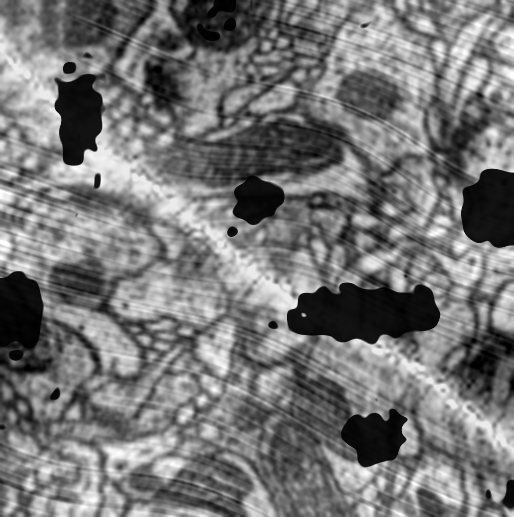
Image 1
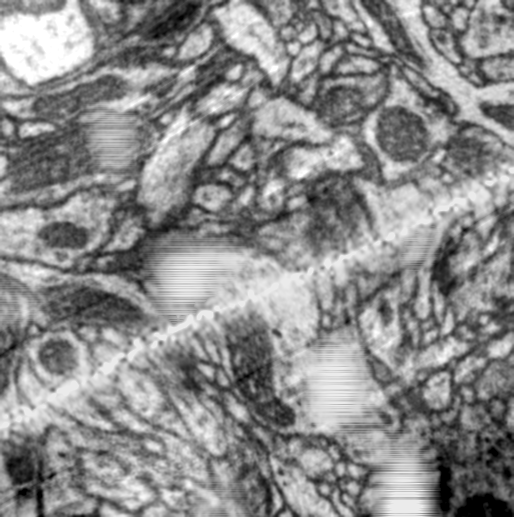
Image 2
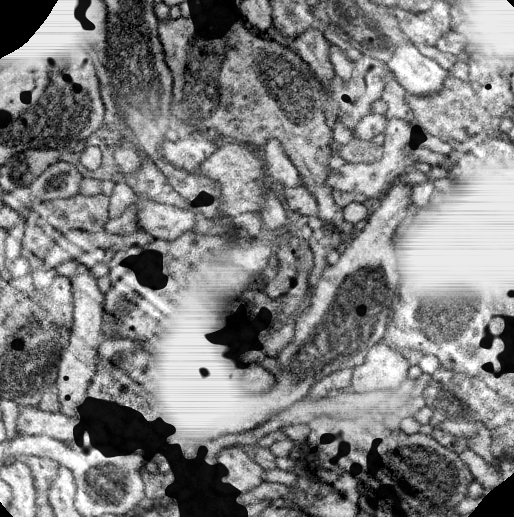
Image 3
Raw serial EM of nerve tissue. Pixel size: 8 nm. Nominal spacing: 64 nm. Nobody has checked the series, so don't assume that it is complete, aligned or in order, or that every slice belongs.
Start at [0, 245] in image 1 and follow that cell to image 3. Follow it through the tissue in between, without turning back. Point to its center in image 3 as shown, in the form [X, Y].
[67, 430]

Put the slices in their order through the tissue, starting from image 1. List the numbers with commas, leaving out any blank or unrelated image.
1, 3, 2

